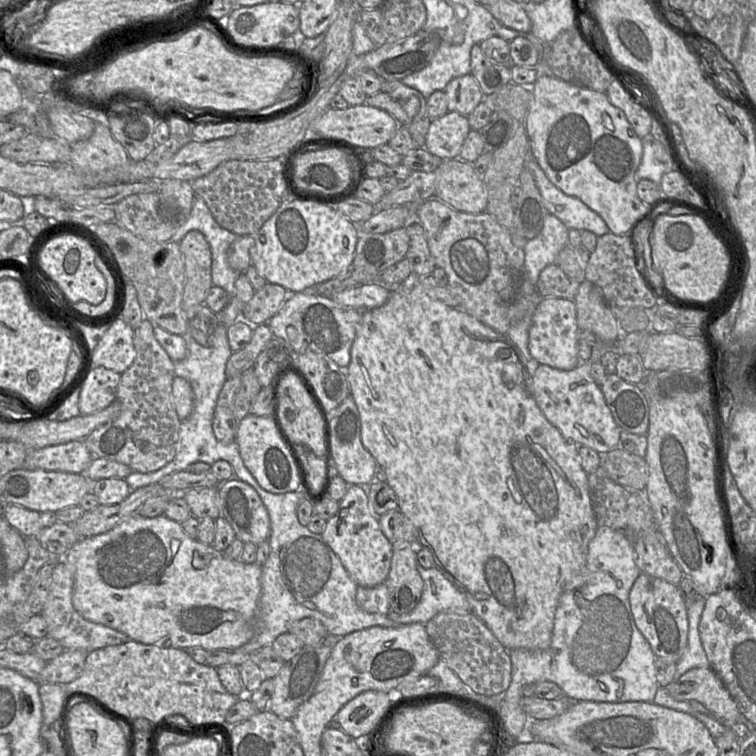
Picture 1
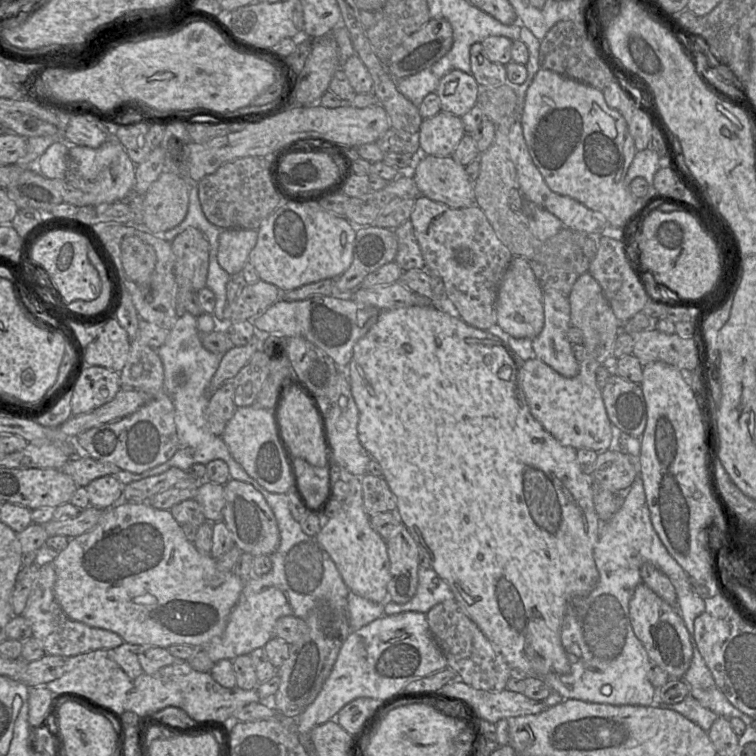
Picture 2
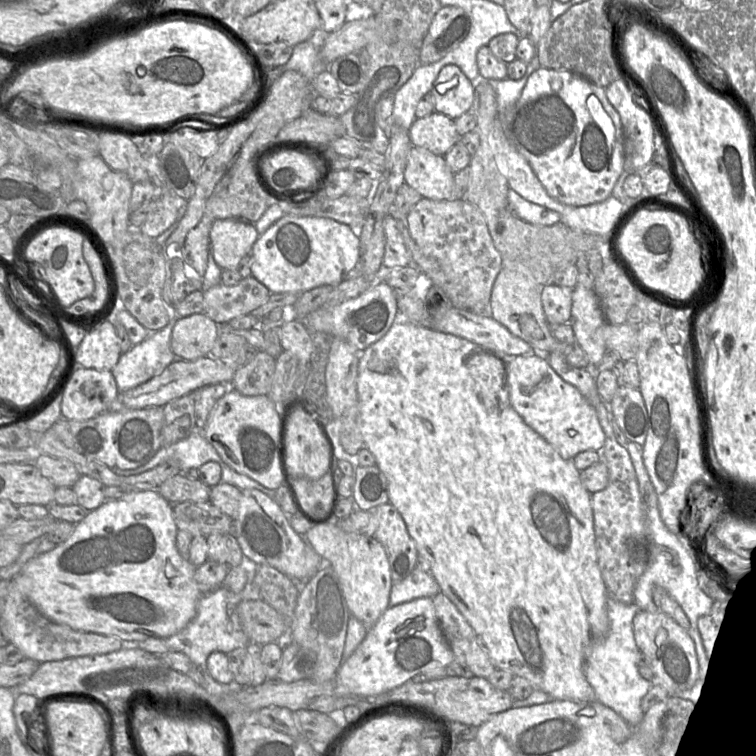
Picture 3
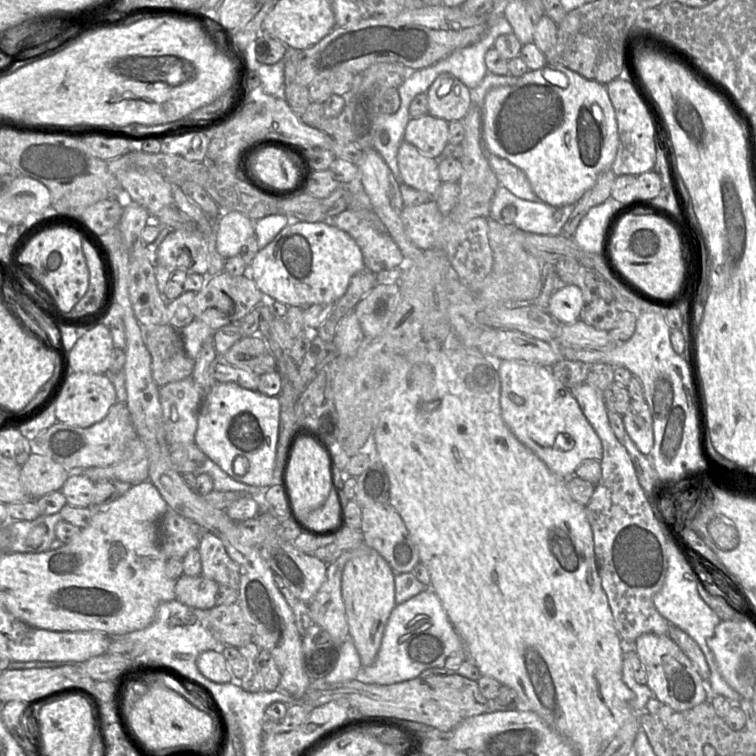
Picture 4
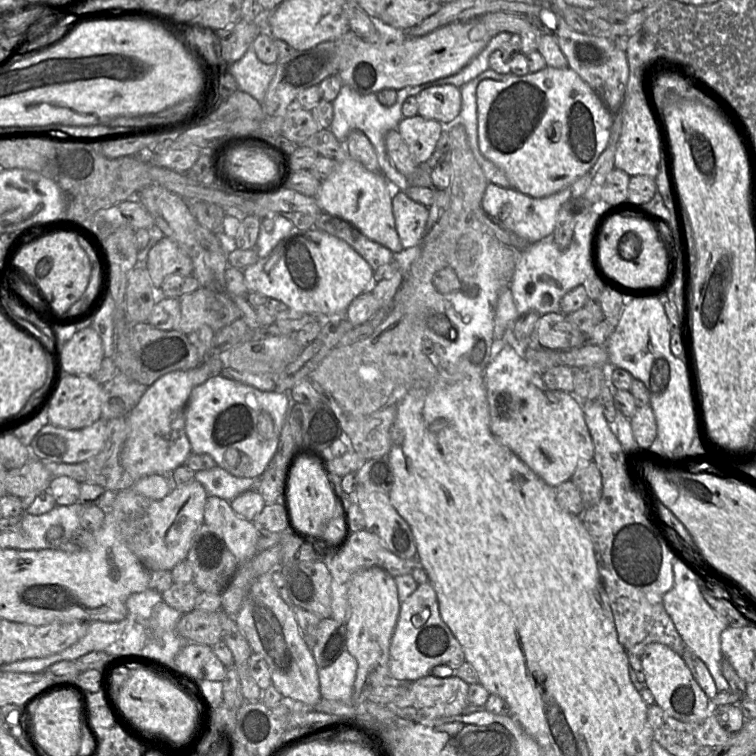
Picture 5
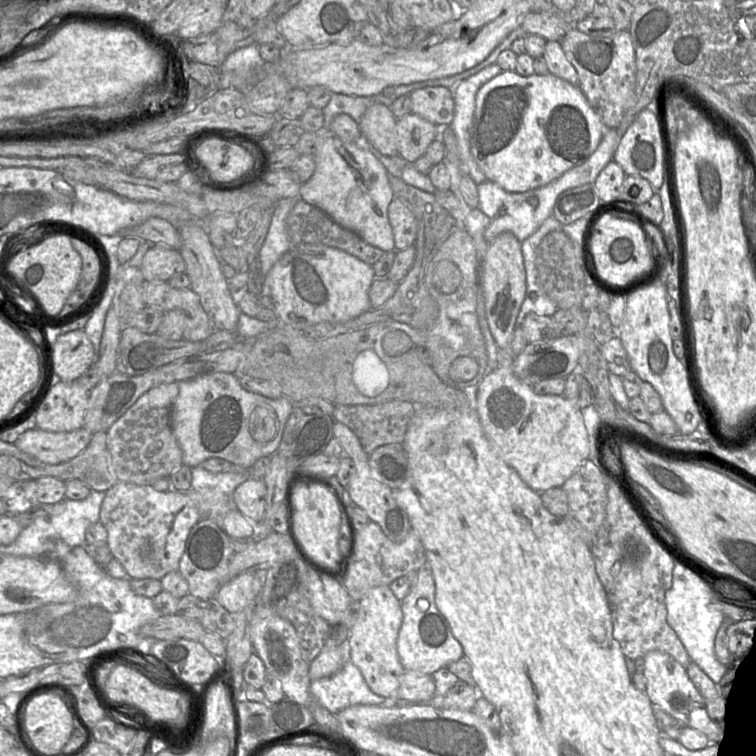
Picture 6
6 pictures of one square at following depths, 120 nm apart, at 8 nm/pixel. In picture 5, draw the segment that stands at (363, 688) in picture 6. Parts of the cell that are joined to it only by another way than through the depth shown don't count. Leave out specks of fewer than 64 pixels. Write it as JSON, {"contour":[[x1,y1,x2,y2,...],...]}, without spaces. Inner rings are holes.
{"contour":[[347,651,328,667,318,668,321,697,327,700,350,703,357,672,357,661]]}

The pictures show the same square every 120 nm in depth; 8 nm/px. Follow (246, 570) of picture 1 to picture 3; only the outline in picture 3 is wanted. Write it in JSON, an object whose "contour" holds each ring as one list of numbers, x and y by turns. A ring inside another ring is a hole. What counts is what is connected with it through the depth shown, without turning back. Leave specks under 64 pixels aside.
{"contour":[[157,490,131,491,121,499,106,500,75,525,65,542,23,566,19,575,25,578,25,595,49,620,80,632,115,636,124,646,148,637,173,636,193,620,203,595,194,578,197,567,178,552,177,532,173,505]]}

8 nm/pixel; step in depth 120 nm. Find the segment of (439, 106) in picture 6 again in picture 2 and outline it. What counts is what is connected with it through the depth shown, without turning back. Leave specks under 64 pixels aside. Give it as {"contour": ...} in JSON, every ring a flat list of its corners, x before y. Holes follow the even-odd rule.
{"contour":[[452,70,440,80,435,91,441,111,463,116,476,105,480,88,471,73]]}

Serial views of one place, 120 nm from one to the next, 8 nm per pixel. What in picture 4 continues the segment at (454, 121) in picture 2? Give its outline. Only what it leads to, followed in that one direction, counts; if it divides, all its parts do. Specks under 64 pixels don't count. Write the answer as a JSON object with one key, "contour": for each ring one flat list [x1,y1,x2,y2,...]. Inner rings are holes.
{"contour":[[429,114,410,118,404,139,424,155,437,158,448,145,448,124,444,119]]}

